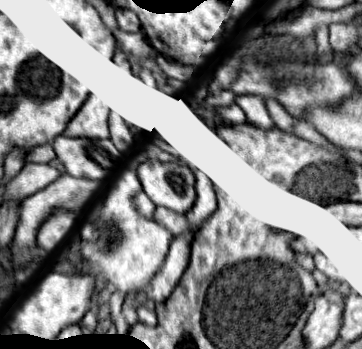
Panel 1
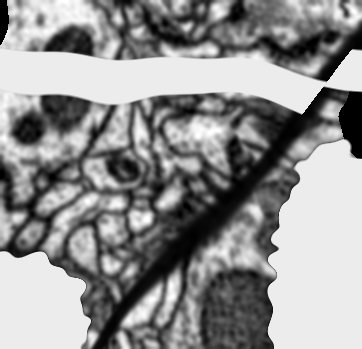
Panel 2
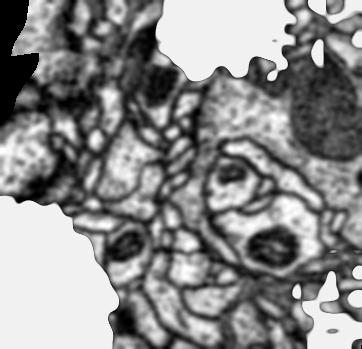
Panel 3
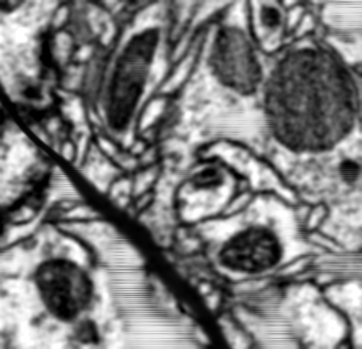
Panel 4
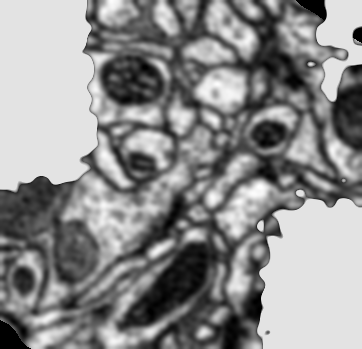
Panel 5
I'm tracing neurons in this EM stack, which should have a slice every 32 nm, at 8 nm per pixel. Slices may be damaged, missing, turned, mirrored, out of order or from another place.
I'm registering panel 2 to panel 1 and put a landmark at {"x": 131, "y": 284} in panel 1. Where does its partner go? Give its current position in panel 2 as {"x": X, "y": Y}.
{"x": 136, "y": 320}

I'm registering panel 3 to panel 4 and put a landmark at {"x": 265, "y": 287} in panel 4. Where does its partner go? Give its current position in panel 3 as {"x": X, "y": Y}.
{"x": 283, "y": 286}

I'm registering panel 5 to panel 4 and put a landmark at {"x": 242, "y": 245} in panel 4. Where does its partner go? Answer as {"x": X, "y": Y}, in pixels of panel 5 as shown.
{"x": 137, "y": 90}

